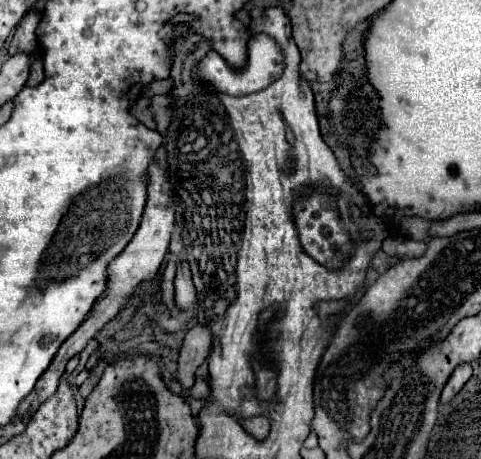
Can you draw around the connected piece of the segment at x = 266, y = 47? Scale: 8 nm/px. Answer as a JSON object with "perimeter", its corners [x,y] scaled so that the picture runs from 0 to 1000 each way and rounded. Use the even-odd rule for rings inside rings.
{"perimeter":[[[532,72],[516,89],[516,137],[507,150],[482,155],[482,146],[474,146],[474,137],[449,111],[432,111],[432,120],[424,120],[424,129],[407,142],[407,150],[412,150],[412,172],[441,181],[453,198],[466,198],[474,207],[516,207],[557,190],[570,172],[578,172],[590,155],[590,129],[578,94],[561,76]]]}

